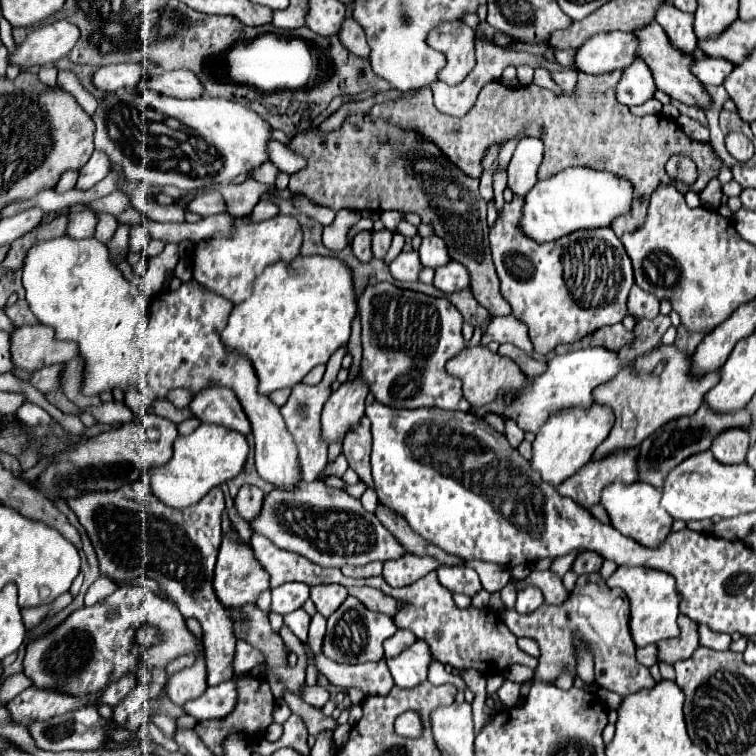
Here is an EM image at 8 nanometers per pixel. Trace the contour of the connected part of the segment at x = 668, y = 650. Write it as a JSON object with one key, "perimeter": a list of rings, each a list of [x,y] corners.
{"perimeter":[[[678,616],[680,636],[670,638],[666,642],[658,642],[658,664],[674,664],[678,660],[686,660],[692,656],[692,652],[698,648],[698,624],[690,622],[686,616]]]}

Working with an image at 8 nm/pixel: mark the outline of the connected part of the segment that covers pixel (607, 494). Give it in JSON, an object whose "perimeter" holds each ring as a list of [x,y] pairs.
{"perimeter":[[[612,482],[602,490],[600,504],[606,510],[612,528],[616,528],[620,534],[636,540],[638,544],[642,544],[646,548],[654,548],[664,542],[664,538],[670,534],[670,526],[672,526],[670,514],[666,514],[666,510],[660,508],[660,498],[662,498],[660,490],[646,482],[634,482],[634,484]]]}

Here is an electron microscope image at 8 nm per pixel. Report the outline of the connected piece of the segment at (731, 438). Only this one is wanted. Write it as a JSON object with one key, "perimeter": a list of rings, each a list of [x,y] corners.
{"perimeter":[[[726,430],[712,442],[712,454],[722,464],[742,464],[750,446],[746,430]]]}

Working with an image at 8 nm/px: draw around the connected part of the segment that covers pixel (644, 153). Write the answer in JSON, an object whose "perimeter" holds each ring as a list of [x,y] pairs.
{"perimeter":[[[614,70],[594,78],[578,74],[576,90],[572,94],[560,96],[536,84],[522,86],[518,90],[506,90],[498,82],[490,82],[480,90],[474,108],[462,118],[440,114],[432,102],[430,88],[422,86],[420,90],[416,90],[414,96],[376,104],[370,114],[386,118],[388,122],[400,126],[412,126],[420,134],[426,134],[426,138],[436,142],[440,150],[472,178],[482,176],[482,160],[490,146],[504,144],[516,138],[522,130],[526,136],[540,138],[544,142],[544,158],[538,168],[538,178],[552,178],[554,174],[570,166],[588,166],[622,176],[634,188],[630,210],[614,218],[610,224],[610,228],[618,236],[622,236],[642,226],[650,194],[660,184],[670,184],[670,176],[666,174],[664,164],[672,154],[686,154],[698,166],[698,180],[692,186],[682,184],[682,194],[686,194],[688,190],[702,192],[704,186],[714,176],[718,176],[720,158],[710,144],[690,140],[670,118],[662,114],[636,118],[630,114],[628,106],[620,106],[618,102],[614,102],[614,86],[618,84],[618,74],[622,72]]]}

